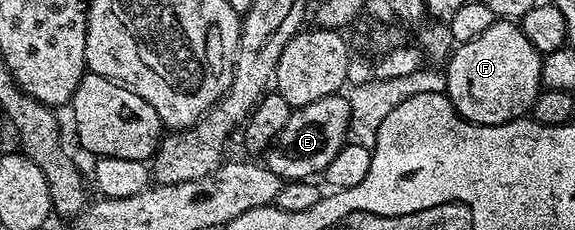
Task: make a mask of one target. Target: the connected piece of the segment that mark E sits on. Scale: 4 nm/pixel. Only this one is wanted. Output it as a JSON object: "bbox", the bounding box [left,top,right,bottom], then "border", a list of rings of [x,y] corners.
{"bbox":[264,93,350,180],"border":[[[341,93],[329,94],[291,113],[284,132],[264,151],[264,165],[283,180],[310,180],[332,164],[332,156],[346,145],[350,134],[349,100]]]}

